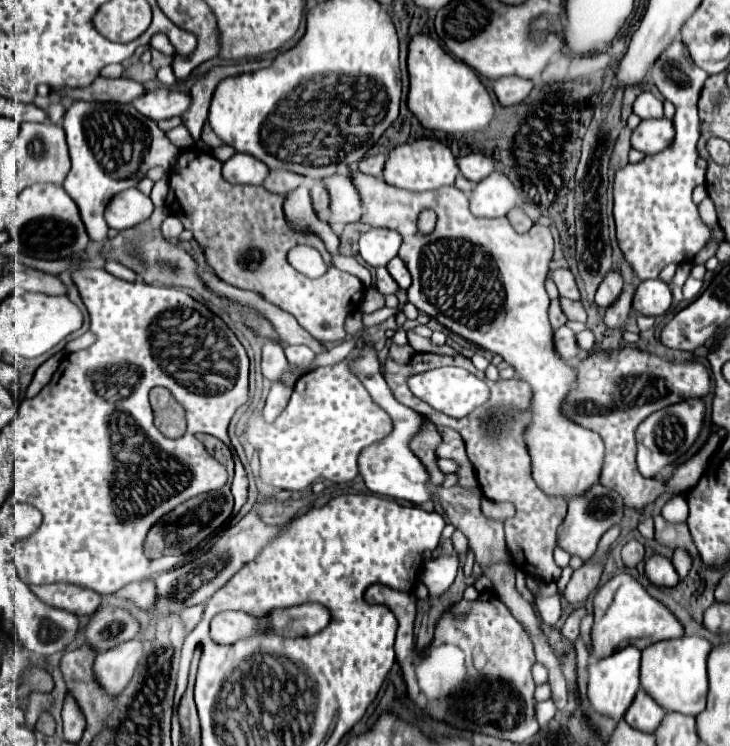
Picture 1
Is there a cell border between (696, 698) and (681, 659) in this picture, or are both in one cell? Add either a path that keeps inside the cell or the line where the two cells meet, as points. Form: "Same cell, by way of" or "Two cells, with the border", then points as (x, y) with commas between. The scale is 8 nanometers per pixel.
Same cell, by way of (685, 680)

